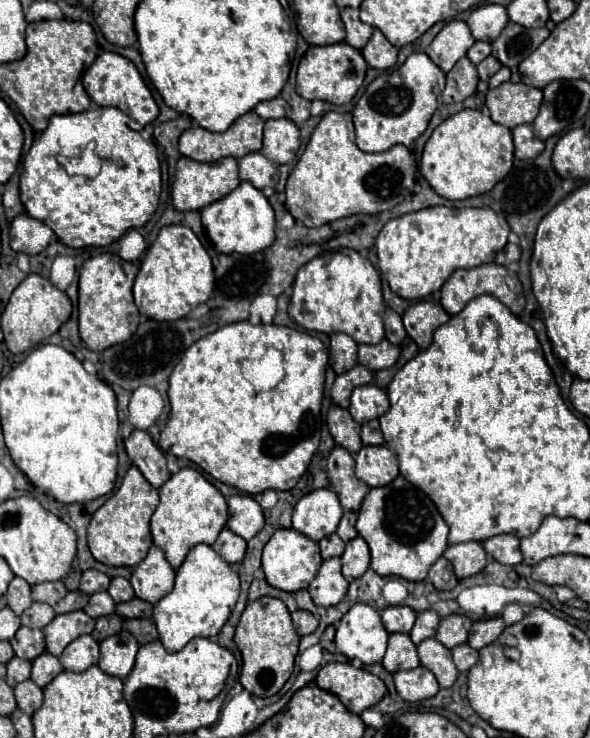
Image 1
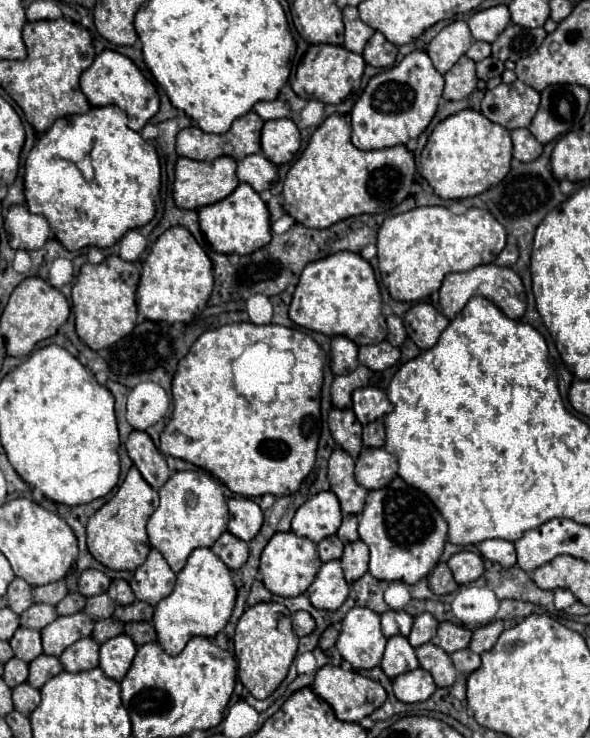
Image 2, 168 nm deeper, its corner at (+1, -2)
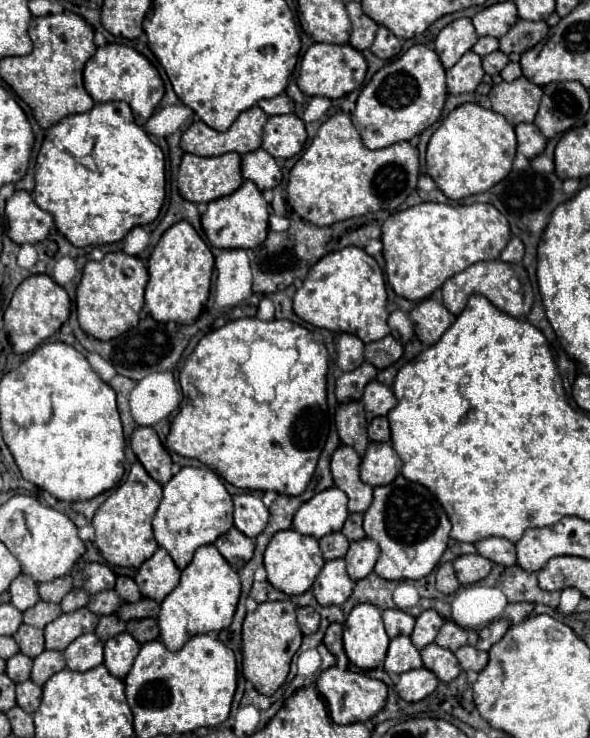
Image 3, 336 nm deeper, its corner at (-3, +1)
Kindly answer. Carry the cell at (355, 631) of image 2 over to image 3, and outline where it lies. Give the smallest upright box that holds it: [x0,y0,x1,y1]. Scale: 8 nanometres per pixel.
[343,604,389,670]

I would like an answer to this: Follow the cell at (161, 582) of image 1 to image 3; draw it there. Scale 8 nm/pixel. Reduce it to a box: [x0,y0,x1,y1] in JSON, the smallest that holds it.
[135,548,179,602]

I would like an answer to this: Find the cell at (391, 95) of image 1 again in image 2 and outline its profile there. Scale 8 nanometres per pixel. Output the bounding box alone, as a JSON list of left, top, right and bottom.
[351,51,443,151]

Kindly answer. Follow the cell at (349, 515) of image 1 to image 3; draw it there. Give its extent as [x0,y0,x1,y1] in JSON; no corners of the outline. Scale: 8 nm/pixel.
[341,514,365,542]

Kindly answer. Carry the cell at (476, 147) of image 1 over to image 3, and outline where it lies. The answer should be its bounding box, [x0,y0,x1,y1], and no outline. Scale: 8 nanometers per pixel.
[426,104,517,200]

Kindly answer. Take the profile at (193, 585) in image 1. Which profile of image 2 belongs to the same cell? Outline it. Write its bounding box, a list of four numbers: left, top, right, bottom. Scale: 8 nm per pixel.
[152,549,237,655]

